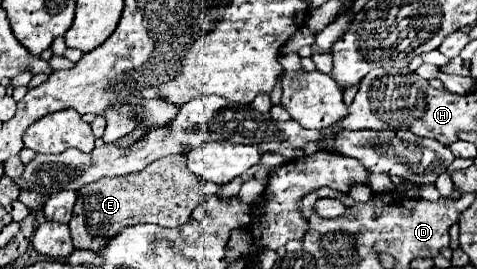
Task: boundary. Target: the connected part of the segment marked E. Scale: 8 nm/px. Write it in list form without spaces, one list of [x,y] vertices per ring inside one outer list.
[[[170,155],[150,163],[140,173],[102,177],[84,185],[74,203],[74,215],[78,215],[78,235],[72,235],[74,247],[100,251],[102,245],[108,243],[108,237],[138,223],[156,223],[162,227],[180,227],[188,223],[192,209],[202,199],[198,181],[200,177],[186,167],[184,155]]]

